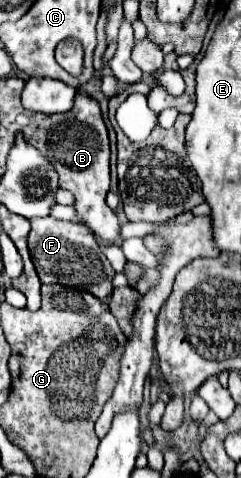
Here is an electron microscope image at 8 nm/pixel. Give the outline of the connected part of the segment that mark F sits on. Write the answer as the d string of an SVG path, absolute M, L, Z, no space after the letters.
M51 217L31 219L29 251L41 283L59 283L65 287L75 287L95 295L97 299L107 299L111 295L111 281L115 277L115 271L103 255L103 249L97 245L97 239L89 227L71 221L57 221Z

